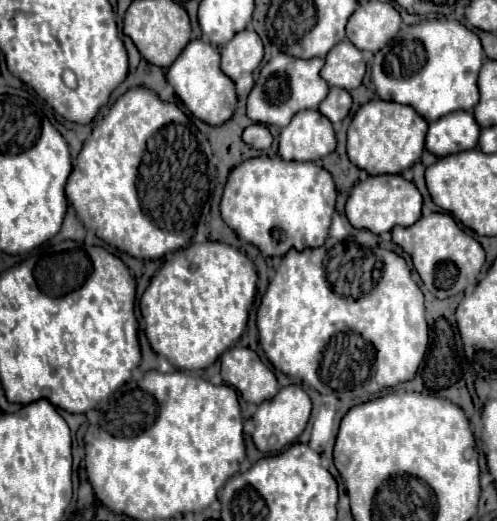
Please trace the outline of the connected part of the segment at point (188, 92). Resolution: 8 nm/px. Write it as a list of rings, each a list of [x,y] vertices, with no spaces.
[[[190,40],[186,48],[180,52],[180,56],[174,60],[174,64],[170,66],[166,78],[172,84],[178,98],[186,104],[186,108],[202,122],[210,126],[220,126],[232,118],[238,102],[236,84],[220,70],[220,52],[210,42]]]

